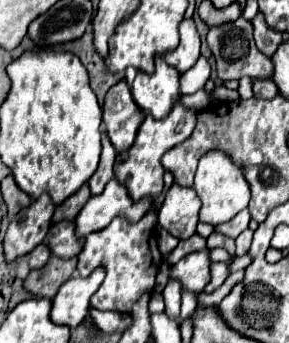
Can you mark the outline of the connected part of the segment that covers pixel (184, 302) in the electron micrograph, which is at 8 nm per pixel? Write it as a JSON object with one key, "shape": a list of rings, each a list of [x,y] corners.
{"shape":[[[182,291],[180,318],[182,320],[189,318],[197,308],[196,296],[188,294],[187,291]]]}

